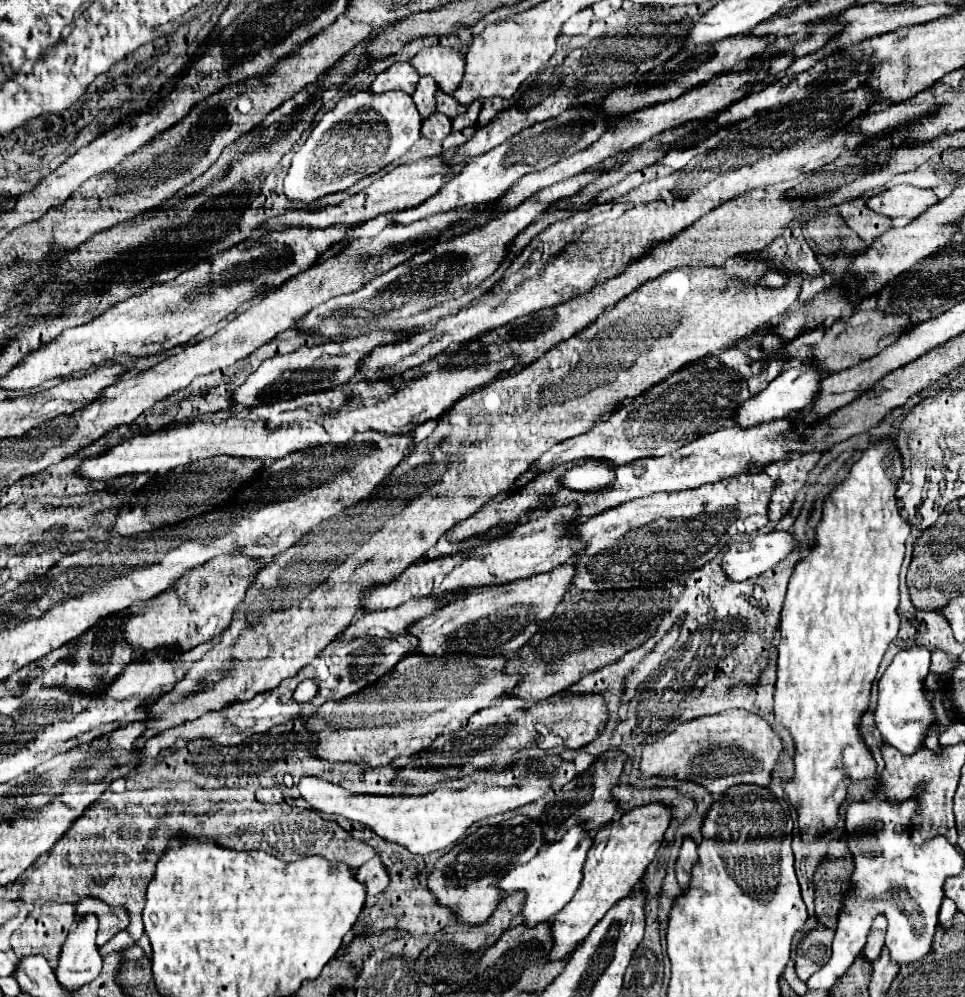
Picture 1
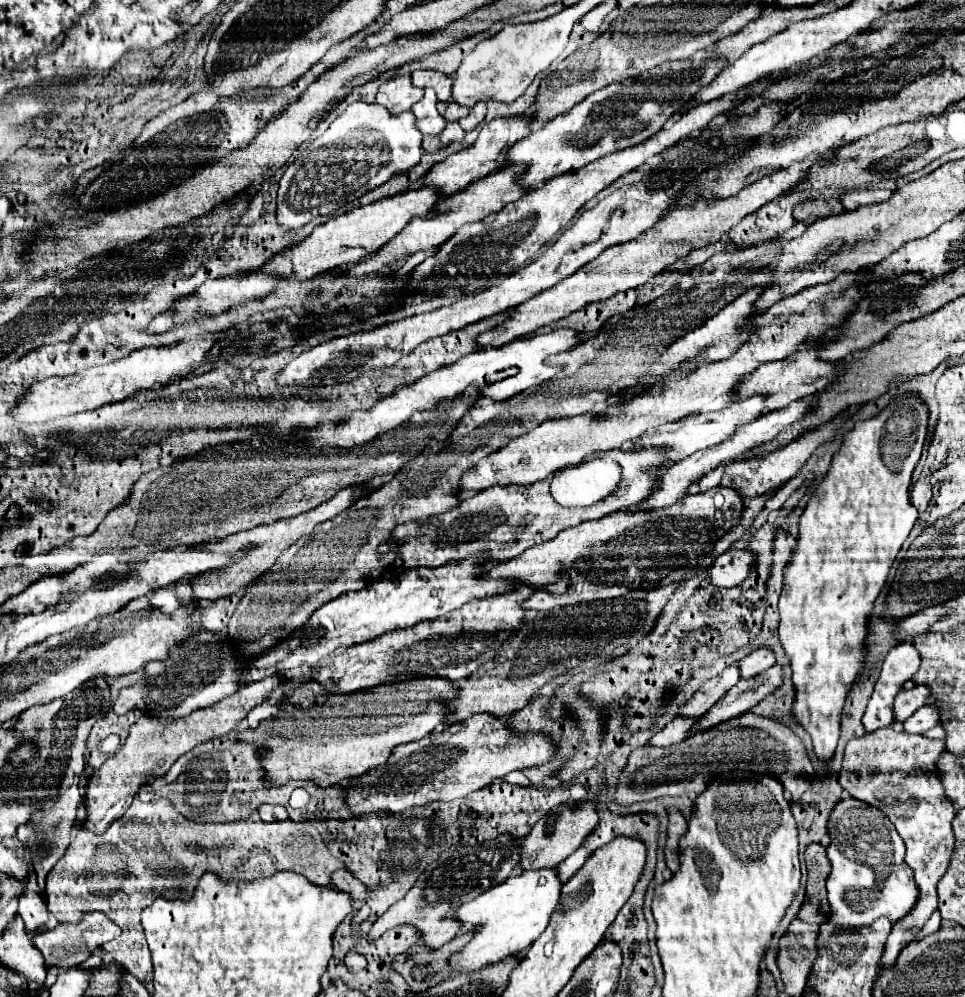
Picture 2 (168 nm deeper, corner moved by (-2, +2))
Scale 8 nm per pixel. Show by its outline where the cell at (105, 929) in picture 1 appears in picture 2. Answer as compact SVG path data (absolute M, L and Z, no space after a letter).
M86 912L82 914L82 920L78 924L72 924L72 926L64 926L64 924L58 924L56 928L52 930L46 930L46 932L40 932L34 936L32 944L42 952L44 956L44 962L46 966L58 966L58 968L68 968L70 964L76 966L76 964L82 964L96 948L100 948L104 942L108 940L114 940L120 936L120 928L104 914L100 912Z

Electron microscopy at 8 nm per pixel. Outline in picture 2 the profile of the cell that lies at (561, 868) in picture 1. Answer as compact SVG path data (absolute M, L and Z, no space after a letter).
M554 868L524 870L518 876L510 876L506 882L482 892L470 902L464 902L454 918L462 922L462 930L474 930L474 938L464 946L462 952L452 956L454 974L474 972L486 964L500 962L510 954L522 954L548 926L552 912L562 898L562 880Z

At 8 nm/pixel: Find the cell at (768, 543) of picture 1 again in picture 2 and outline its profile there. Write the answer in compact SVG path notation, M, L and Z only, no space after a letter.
M730 548L716 558L710 570L710 582L716 586L738 586L756 570L756 554L746 548Z

